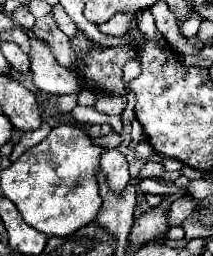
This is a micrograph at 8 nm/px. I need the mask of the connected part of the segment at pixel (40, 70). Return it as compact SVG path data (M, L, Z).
M31 38L31 74L33 82L41 92L47 94L73 94L81 90L79 78L73 70L63 68L51 54L47 42Z

